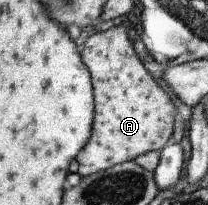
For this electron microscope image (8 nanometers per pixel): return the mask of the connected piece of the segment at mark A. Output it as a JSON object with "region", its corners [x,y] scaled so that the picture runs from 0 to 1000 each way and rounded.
{"region":[[[553,117],[413,180],[389,298],[428,351],[442,405],[452,537],[438,659],[399,737],[370,746],[370,844],[389,863],[476,844],[620,790],[716,737],[774,737],[827,654],[851,541],[813,459],[745,410],[688,298],[659,283],[611,185],[601,127]]]}

